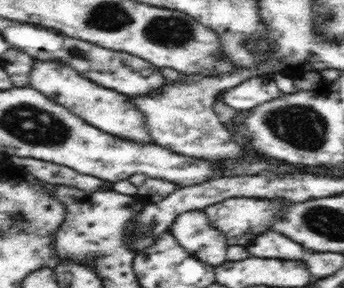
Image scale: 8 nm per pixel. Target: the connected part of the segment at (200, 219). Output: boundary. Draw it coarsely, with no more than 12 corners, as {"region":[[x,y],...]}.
{"region":[[204,212],[180,214],[169,230],[180,246],[216,267],[228,244]]}

